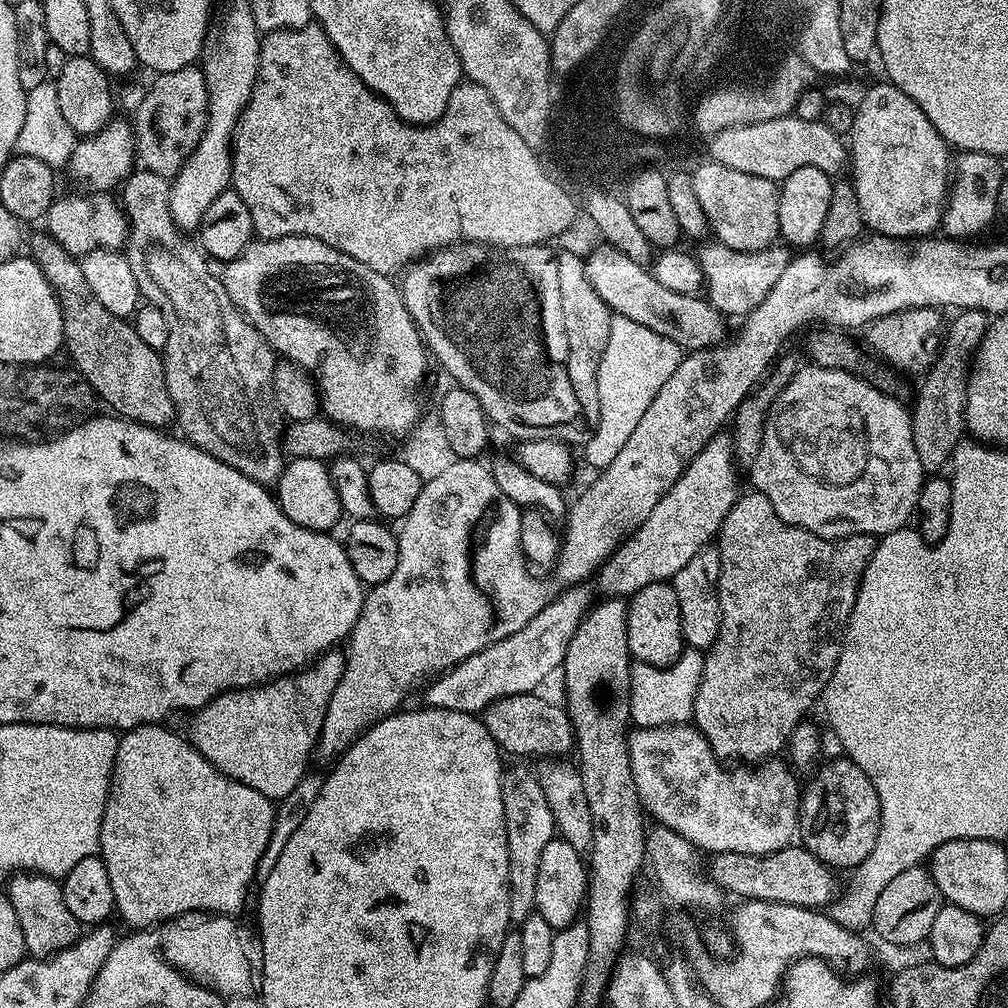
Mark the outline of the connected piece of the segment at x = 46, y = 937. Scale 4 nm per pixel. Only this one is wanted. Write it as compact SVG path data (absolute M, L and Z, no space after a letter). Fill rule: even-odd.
M23 871L7 881L6 891L11 897L18 923L22 928L27 955L47 958L76 943L82 935L82 925L70 914L59 879L42 876L39 872ZM12 880L12 881L11 881Z

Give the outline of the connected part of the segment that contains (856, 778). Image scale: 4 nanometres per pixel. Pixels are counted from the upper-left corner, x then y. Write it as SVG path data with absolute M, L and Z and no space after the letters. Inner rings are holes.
M839 759L821 763L820 773L803 789L799 831L803 847L823 864L833 870L854 870L874 850L880 829L880 799L878 790L874 790L870 778L857 764Z

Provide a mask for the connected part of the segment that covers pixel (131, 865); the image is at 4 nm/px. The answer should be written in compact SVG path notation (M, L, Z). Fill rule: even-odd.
M144 724L141 728L129 728L127 731L120 736L120 745L118 746L118 754L116 755L116 761L112 767L110 773L112 778L112 786L108 789L106 795L108 801L104 807L104 817L100 823L100 850L99 857L104 861L106 870L110 874L110 886L114 890L114 902L116 903L115 911L120 912L120 916L129 924L129 929L132 930L147 930L165 920L171 920L175 917L182 916L185 914L223 914L233 918L239 917L239 912L243 910L244 903L248 900L248 887L254 884L256 880L256 867L258 866L258 858L262 858L262 850L266 850L266 842L270 842L270 830L272 829L272 818L274 815L274 804L273 801L269 800L267 796L258 794L258 790L254 790L250 786L246 786L242 782L237 780L231 780L229 776L224 776L220 771L208 761L203 754L198 751L194 745L191 744L187 739L184 740L176 732L171 732L170 729L164 728L168 726L161 726L160 724Z

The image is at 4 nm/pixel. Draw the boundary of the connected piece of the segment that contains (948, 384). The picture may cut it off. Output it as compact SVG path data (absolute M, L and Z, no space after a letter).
M980 308L961 309L955 316L949 328L947 325L936 359L921 377L923 380L912 405L914 448L926 474L939 473L943 469L941 467L951 461L952 452L963 437L968 361L990 323L988 314Z

